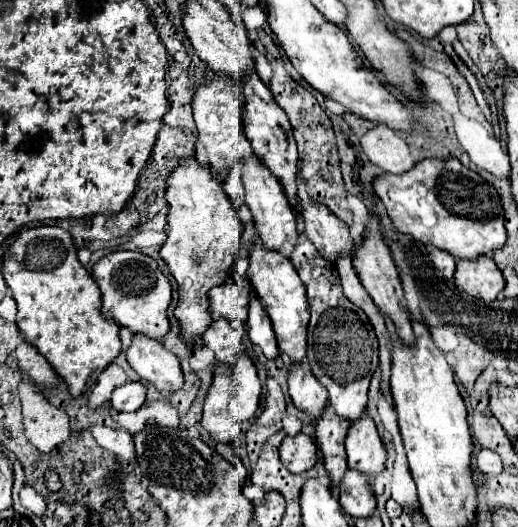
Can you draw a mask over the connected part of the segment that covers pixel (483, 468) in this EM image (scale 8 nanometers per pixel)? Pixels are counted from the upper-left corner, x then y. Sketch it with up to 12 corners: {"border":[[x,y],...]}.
{"border":[[480,450],[476,466],[486,476],[502,472],[500,456]]}

